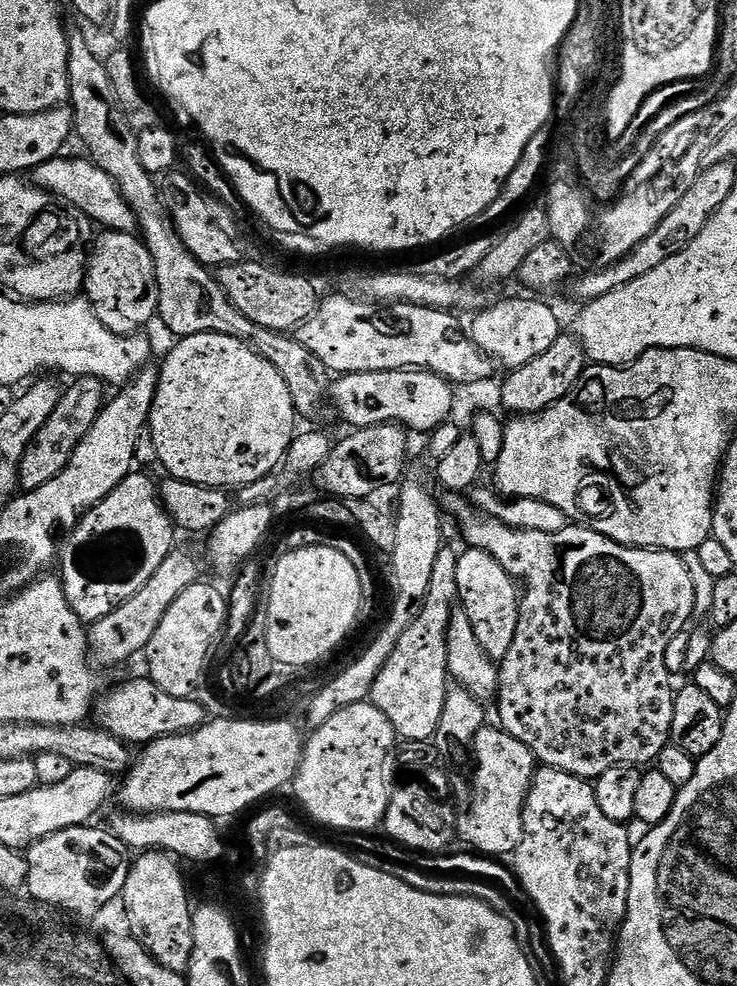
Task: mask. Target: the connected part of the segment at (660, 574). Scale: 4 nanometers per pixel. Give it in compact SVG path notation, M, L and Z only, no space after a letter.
M460 494L445 495L442 508L456 519L460 532L464 535L468 548L477 548L490 554L516 581L520 597L520 617L514 630L514 642L510 642L510 650L506 650L503 660L499 661L500 685L496 688L494 705L500 715L499 727L508 732L522 746L529 748L541 765L557 768L566 774L574 774L578 778L595 782L606 770L614 770L614 766L651 765L662 754L664 747L672 739L672 719L674 718L674 702L676 692L672 688L673 673L666 670L666 646L670 646L670 638L674 634L685 631L689 627L688 619L693 619L696 610L694 598L694 582L690 582L690 570L686 570L683 555L675 552L662 552L655 548L628 548L625 544L614 542L593 528L569 526L558 530L558 534L542 534L542 530L522 530L503 524L498 518L481 512L471 499Z

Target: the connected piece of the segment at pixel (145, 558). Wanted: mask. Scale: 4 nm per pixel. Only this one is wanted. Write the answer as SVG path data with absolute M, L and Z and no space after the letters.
M134 470L121 484L114 486L114 490L110 490L110 494L102 498L102 502L95 504L85 516L80 517L76 527L63 537L59 545L58 575L64 584L66 602L70 602L74 614L78 614L85 625L90 626L94 621L106 618L106 614L122 606L126 598L138 594L138 590L142 590L142 586L150 582L154 570L158 570L158 566L162 566L162 562L166 562L166 558L172 553L174 525L160 503L157 481L152 481L140 472L143 471Z

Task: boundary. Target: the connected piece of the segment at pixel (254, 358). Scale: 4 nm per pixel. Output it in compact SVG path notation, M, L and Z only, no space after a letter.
M211 332L210 334L185 336L179 342L176 342L176 345L172 348L172 353L165 358L164 364L159 365L159 370L160 381L154 394L154 406L148 419L147 431L152 433L159 467L164 467L168 471L165 473L171 479L185 480L191 484L206 486L207 488L239 490L248 484L253 484L262 478L273 475L277 471L276 467L279 464L281 467L285 463L290 442L298 431L298 425L296 425L298 413L290 398L290 390L286 386L286 382L282 382L282 374L278 374L278 370L274 370L274 366L270 366L270 362L266 362L266 358L262 358L250 346L246 346L238 338L230 338L226 334Z

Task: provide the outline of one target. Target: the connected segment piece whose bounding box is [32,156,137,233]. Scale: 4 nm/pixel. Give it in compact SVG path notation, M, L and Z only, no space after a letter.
M59 156L33 169L33 183L46 192L67 201L73 208L80 210L93 225L101 224L101 229L109 232L137 231L136 215L126 202L120 188L112 178L91 160L81 158L66 158Z

